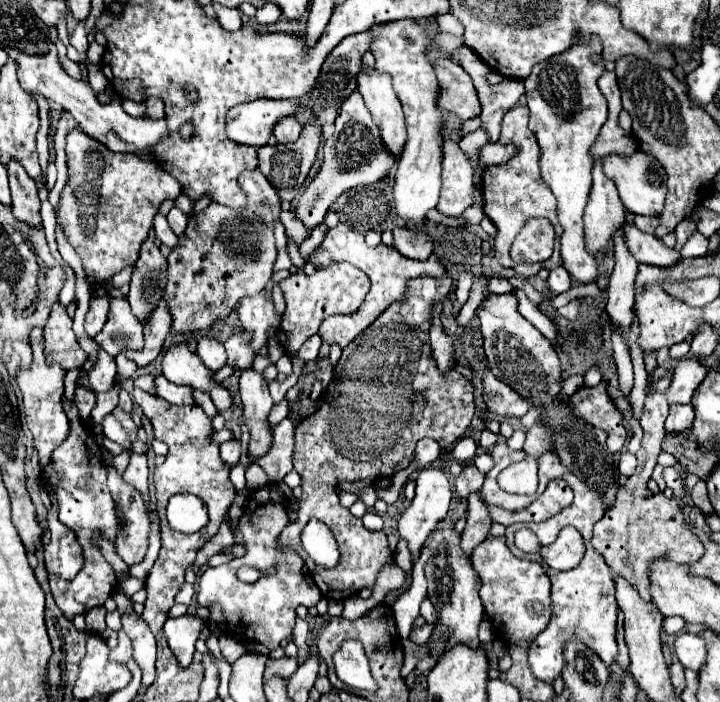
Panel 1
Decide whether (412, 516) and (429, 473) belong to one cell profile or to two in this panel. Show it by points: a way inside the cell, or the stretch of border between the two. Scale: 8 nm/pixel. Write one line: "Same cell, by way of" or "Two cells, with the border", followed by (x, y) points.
Same cell, by way of (423, 495)

